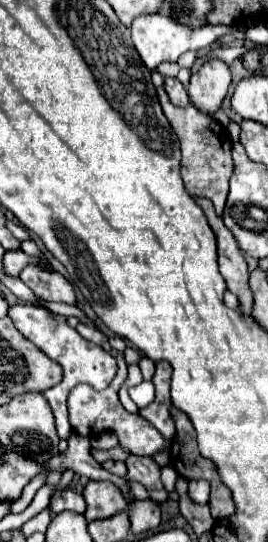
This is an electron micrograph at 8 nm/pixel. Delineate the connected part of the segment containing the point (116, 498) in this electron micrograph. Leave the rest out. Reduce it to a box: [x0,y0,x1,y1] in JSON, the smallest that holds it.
[82,481,128,521]

